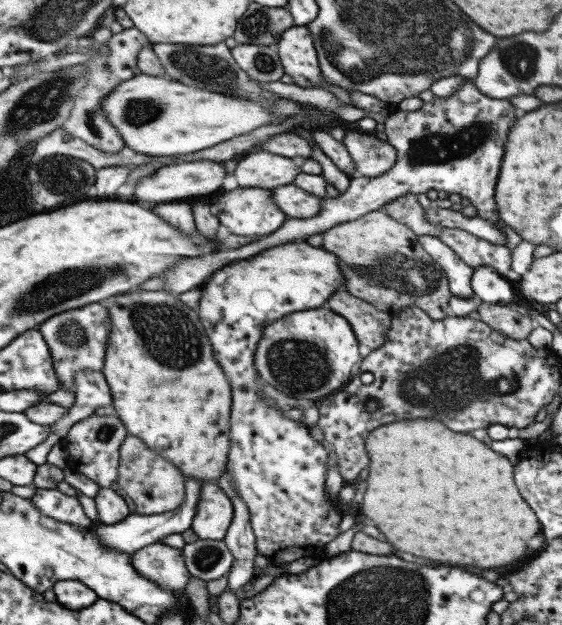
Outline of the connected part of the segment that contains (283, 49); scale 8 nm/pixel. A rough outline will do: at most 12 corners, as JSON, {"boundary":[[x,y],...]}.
{"boundary":[[293,26],[275,44],[282,69],[301,88],[349,94],[320,76],[311,33]]}

